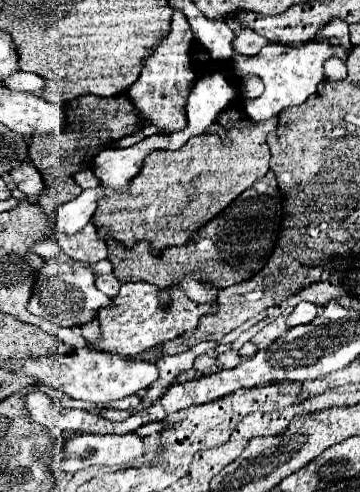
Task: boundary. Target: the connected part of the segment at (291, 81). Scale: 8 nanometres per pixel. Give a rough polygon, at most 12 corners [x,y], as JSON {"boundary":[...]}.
{"boundary":[[268,44],[250,56],[264,83],[243,100],[252,122],[302,104],[324,80],[330,44]]}

